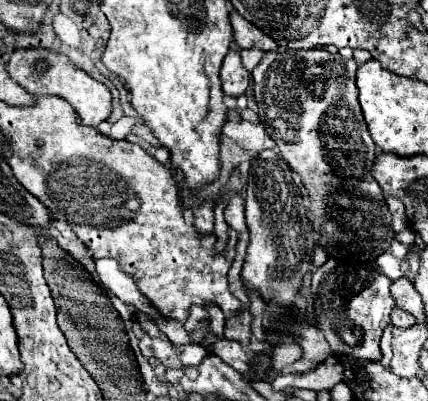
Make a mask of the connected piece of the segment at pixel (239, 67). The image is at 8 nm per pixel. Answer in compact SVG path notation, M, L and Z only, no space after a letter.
M230 51L230 53L224 57L220 77L222 77L222 91L224 91L226 95L232 95L232 97L242 95L242 93L246 91L248 83L250 83L250 73L248 73L246 67L242 65L240 55L234 53L234 51Z

